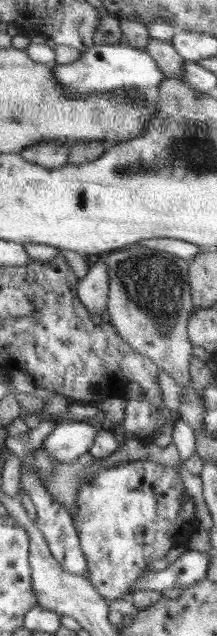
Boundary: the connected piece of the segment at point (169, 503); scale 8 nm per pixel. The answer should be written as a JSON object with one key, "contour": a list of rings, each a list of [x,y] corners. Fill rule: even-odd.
{"contour":[[[149,460],[123,462],[100,470],[90,482],[82,482],[75,506],[74,526],[86,557],[88,579],[108,602],[122,599],[152,562],[168,554],[174,546],[176,534],[181,532],[188,519],[196,517],[194,499],[187,494],[177,469]]]}

